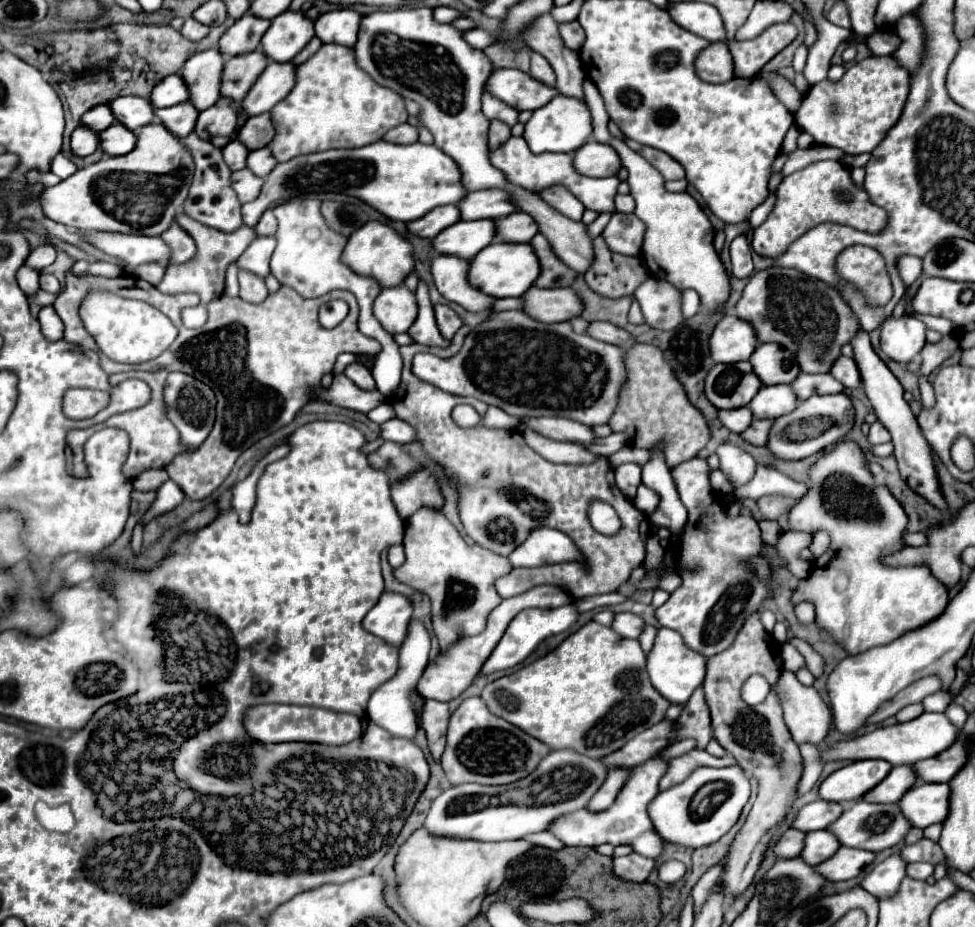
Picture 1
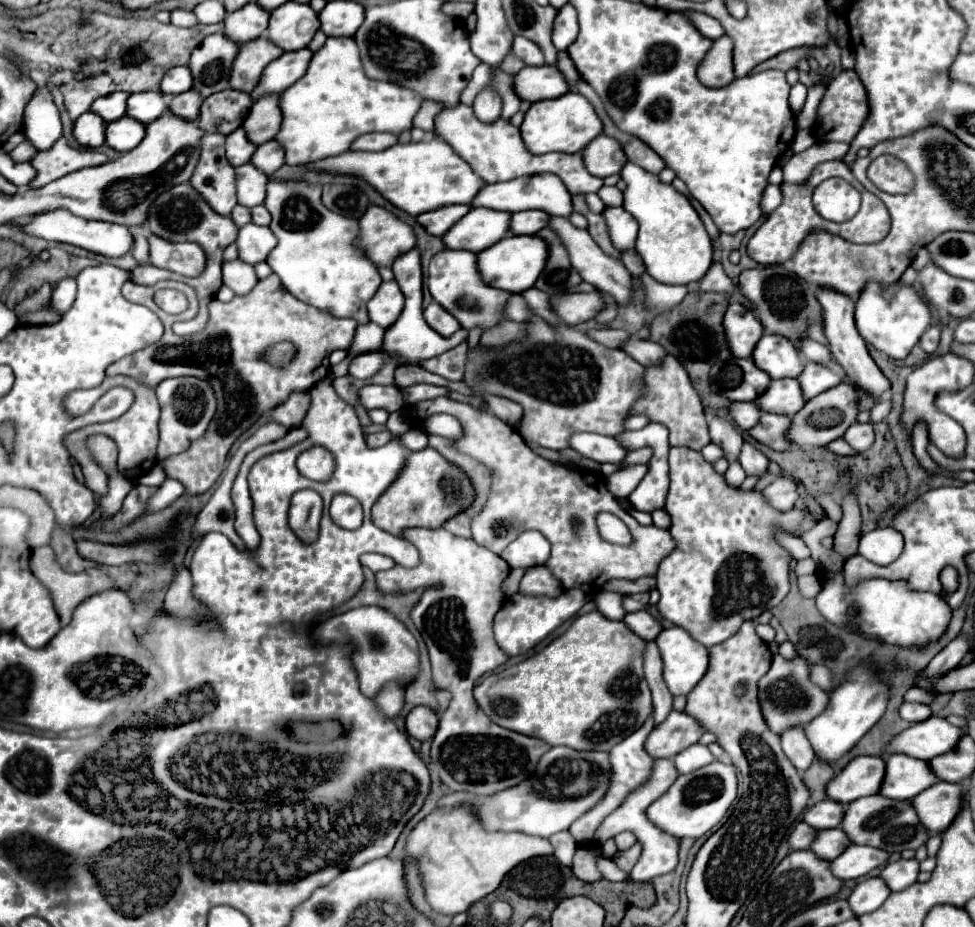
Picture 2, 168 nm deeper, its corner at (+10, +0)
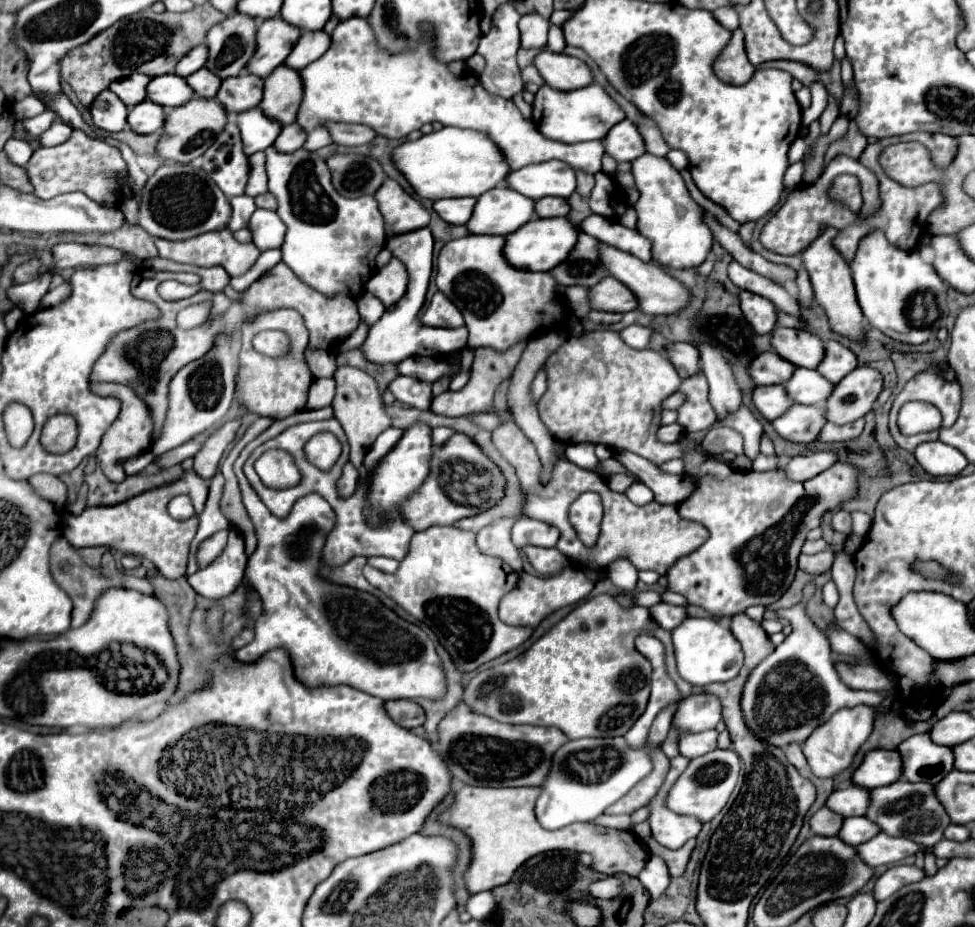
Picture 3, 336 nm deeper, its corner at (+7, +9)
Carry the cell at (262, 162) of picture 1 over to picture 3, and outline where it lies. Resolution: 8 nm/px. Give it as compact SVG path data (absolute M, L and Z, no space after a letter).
M291 123L287 127L281 129L279 137L275 139L273 147L279 151L279 153L295 153L297 149L301 149L305 141L305 135L303 135L303 129L297 125L297 123Z

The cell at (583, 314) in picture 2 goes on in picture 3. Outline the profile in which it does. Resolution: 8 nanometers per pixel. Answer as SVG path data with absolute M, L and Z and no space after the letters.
M605 277L587 291L589 291L589 305L595 311L627 313L637 309L637 301L633 293L625 285L619 285L619 281L615 281L613 277Z

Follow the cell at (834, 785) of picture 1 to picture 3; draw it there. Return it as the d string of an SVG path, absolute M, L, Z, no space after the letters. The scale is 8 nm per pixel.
M873 749L865 755L863 763L855 769L851 783L857 787L873 789L879 785L889 785L901 777L901 757L897 751Z

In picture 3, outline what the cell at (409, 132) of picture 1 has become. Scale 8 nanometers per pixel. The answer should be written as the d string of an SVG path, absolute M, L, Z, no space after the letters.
M327 123L329 133L337 145L347 145L347 147L357 147L357 145L367 145L371 143L377 133L375 129L367 125L349 125L349 123Z

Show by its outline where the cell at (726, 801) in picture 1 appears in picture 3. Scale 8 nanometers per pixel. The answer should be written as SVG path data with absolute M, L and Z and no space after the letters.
M715 749L703 757L691 759L685 773L671 787L667 795L667 807L679 815L695 817L701 823L711 821L725 807L729 795L735 789L739 765L741 765L739 755L733 749Z

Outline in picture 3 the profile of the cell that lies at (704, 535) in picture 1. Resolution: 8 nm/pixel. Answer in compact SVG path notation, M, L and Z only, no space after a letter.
M687 437L679 439L679 445L683 445L685 475L693 479L695 489L689 499L685 499L677 507L677 511L687 521L697 521L705 525L709 531L709 539L703 547L679 557L675 565L671 565L671 569L667 571L667 589L683 595L689 605L699 605L713 617L733 617L737 613L743 613L751 605L769 607L789 589L797 571L797 557L805 543L807 531L819 527L819 521L825 511L835 509L845 499L855 495L859 471L847 463L835 463L833 467L809 481L791 483L779 469L765 473L735 471L727 463L721 463L719 459L701 451L699 443Z

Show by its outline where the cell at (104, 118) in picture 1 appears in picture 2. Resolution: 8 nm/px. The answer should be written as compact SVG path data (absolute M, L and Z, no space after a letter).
M114 92L114 94L108 94L104 98L98 98L94 104L92 104L92 112L100 114L106 122L112 122L112 120L118 120L126 114L126 100L128 100L130 94L124 94L124 92Z

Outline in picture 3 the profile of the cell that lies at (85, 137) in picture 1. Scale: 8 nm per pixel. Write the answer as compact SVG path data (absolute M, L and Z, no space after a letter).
M111 91L99 93L99 97L91 103L89 111L91 111L95 127L99 127L103 131L113 133L113 131L127 129L127 121L125 119L127 119L129 109Z

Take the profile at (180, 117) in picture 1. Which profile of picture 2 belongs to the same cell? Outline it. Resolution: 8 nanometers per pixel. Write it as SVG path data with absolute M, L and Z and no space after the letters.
M190 88L184 94L176 94L170 98L170 112L176 116L182 116L186 120L196 120L200 116L200 102L202 94L194 88Z

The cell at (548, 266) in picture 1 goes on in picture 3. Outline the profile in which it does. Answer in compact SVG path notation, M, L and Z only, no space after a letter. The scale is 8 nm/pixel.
M579 231L577 243L573 251L569 253L567 261L559 263L549 273L559 285L583 285L591 287L597 285L603 279L603 267L599 265L599 255L595 253L597 239L587 235L585 231Z

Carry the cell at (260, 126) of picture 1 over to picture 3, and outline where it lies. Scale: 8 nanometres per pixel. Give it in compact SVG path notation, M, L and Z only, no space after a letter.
M279 65L267 79L263 87L263 99L259 107L263 115L279 125L289 125L295 121L297 109L301 105L303 83L299 71Z

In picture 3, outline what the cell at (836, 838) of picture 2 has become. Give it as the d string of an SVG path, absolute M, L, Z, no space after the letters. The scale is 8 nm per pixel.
M847 817L843 821L843 827L839 829L839 839L847 845L859 845L863 841L869 841L871 837L875 837L879 833L879 827L871 821L867 821L865 817Z

